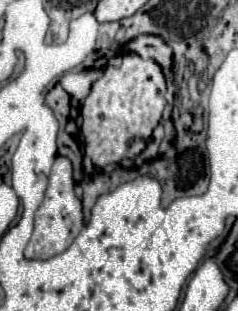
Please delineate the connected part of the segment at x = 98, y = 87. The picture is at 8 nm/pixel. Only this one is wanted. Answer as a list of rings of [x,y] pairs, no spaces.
[[[127,53],[119,67],[107,65],[103,75],[93,83],[87,95],[81,115],[81,131],[85,135],[85,155],[99,167],[119,163],[121,159],[135,159],[151,141],[151,133],[161,121],[161,113],[167,105],[163,97],[165,77],[155,59],[143,59],[137,53]]]

